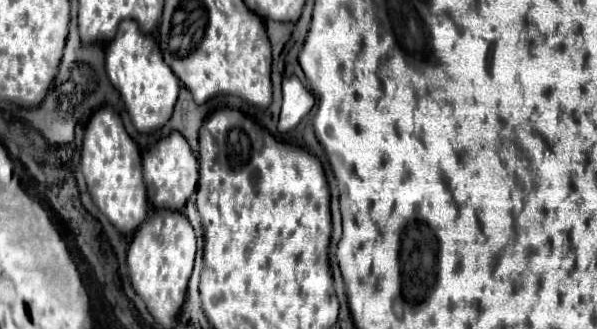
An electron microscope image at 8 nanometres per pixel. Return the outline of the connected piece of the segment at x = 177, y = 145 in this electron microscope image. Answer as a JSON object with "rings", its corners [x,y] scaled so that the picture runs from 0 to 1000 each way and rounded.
{"rings":[[[286,401],[283,413],[270,419],[260,444],[253,444],[246,456],[246,468],[240,474],[240,541],[246,553],[250,614],[260,632],[303,638],[310,626],[310,614],[330,571],[333,511],[330,511],[330,480],[320,462],[320,450],[303,401]]]}

